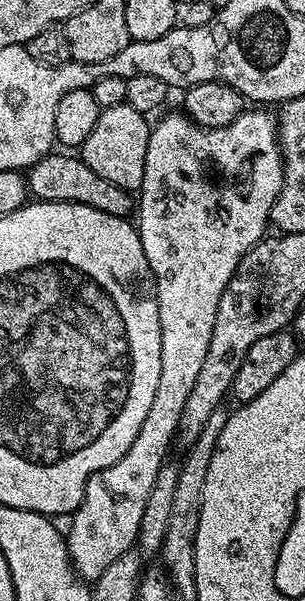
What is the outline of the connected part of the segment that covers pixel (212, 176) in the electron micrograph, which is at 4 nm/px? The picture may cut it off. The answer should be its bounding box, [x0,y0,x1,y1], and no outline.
[65,109,283,580]

